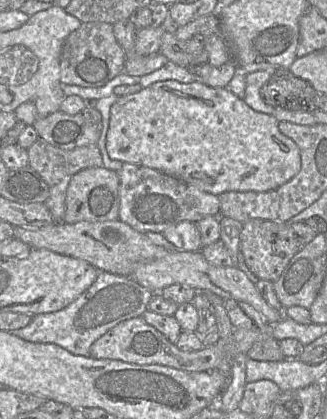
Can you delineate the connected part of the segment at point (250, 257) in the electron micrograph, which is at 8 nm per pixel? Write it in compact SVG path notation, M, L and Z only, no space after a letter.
M254 219L243 224L241 253L250 271L259 279L275 282L303 245L294 237L289 223Z

